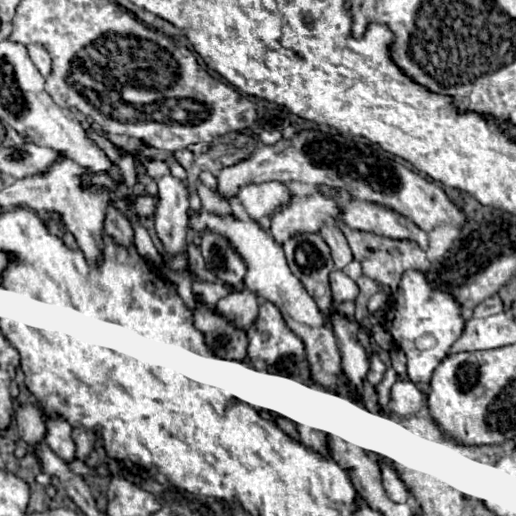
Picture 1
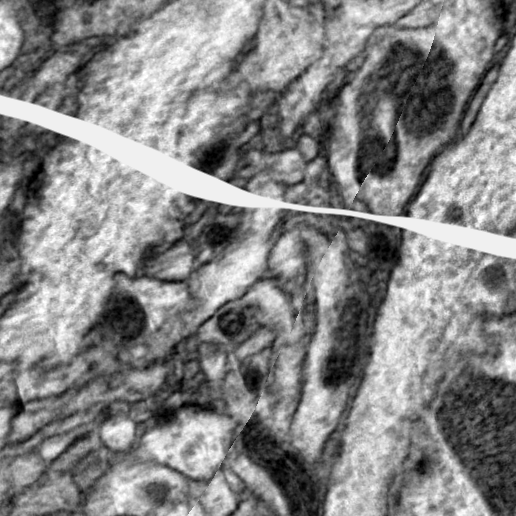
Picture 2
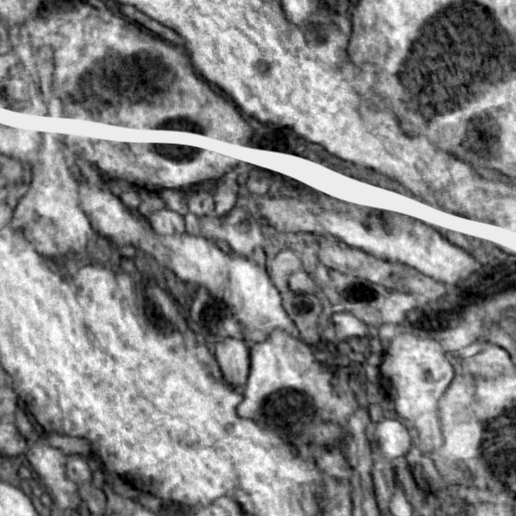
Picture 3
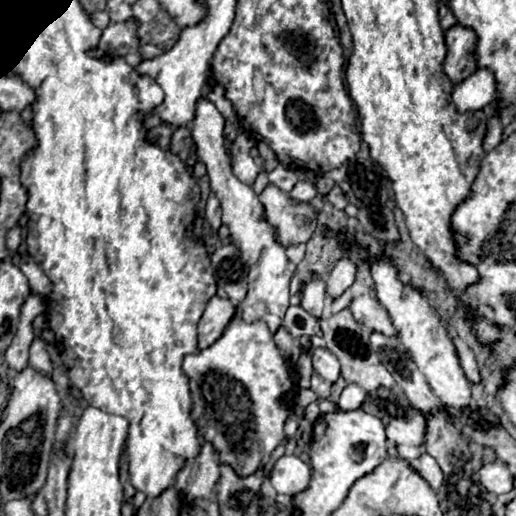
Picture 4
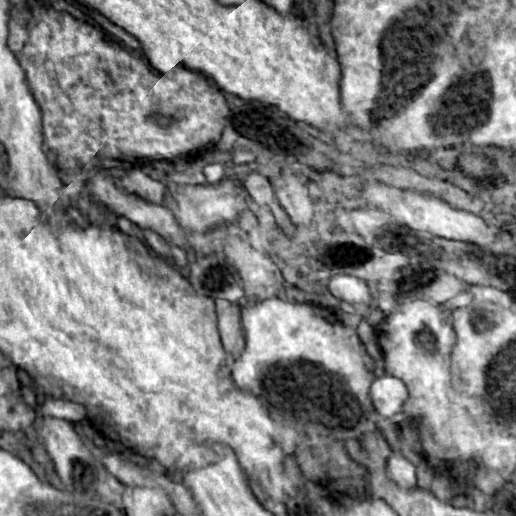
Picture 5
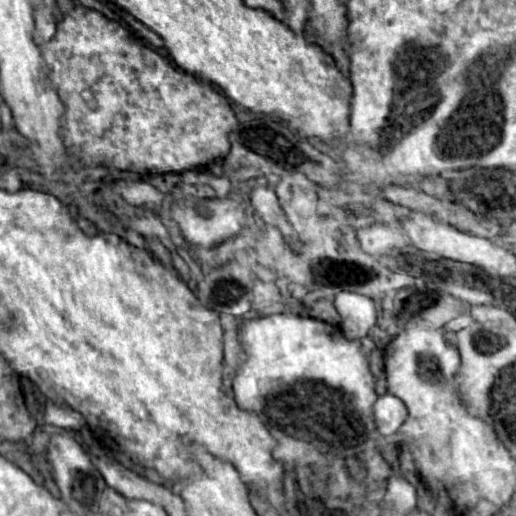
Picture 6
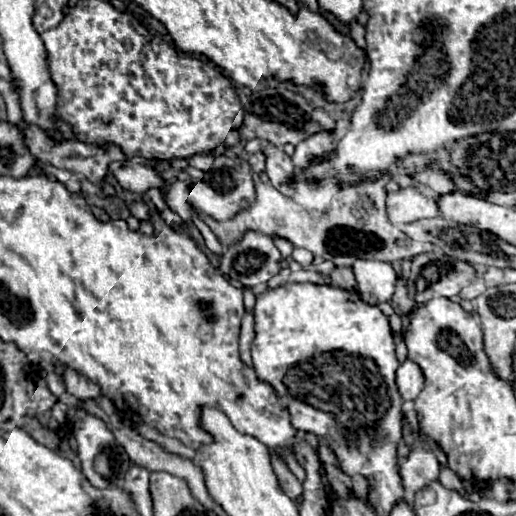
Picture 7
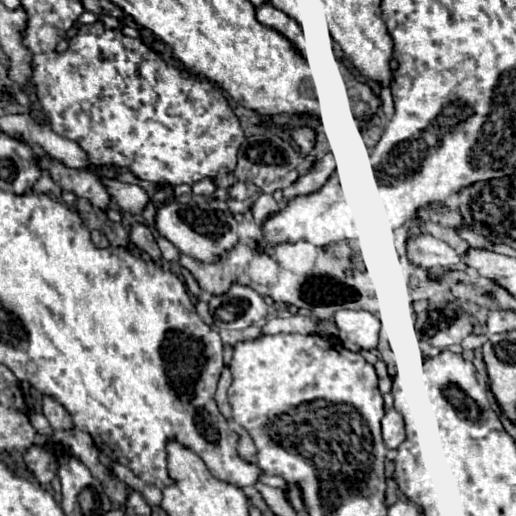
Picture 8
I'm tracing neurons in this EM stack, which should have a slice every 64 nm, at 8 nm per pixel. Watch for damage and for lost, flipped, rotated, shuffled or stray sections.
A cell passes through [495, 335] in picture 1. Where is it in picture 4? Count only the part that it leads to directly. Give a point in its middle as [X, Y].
[426, 467]

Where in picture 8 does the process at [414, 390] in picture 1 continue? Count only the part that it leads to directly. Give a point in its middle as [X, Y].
[393, 425]

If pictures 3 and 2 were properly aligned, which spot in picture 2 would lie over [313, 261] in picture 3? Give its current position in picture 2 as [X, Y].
[277, 327]

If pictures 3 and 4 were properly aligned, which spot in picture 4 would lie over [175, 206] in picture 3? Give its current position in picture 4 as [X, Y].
[262, 163]

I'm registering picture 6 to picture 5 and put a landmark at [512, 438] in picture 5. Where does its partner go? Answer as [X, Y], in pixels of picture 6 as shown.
[512, 461]

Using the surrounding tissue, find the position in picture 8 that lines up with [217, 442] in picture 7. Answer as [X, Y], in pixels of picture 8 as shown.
[188, 486]

